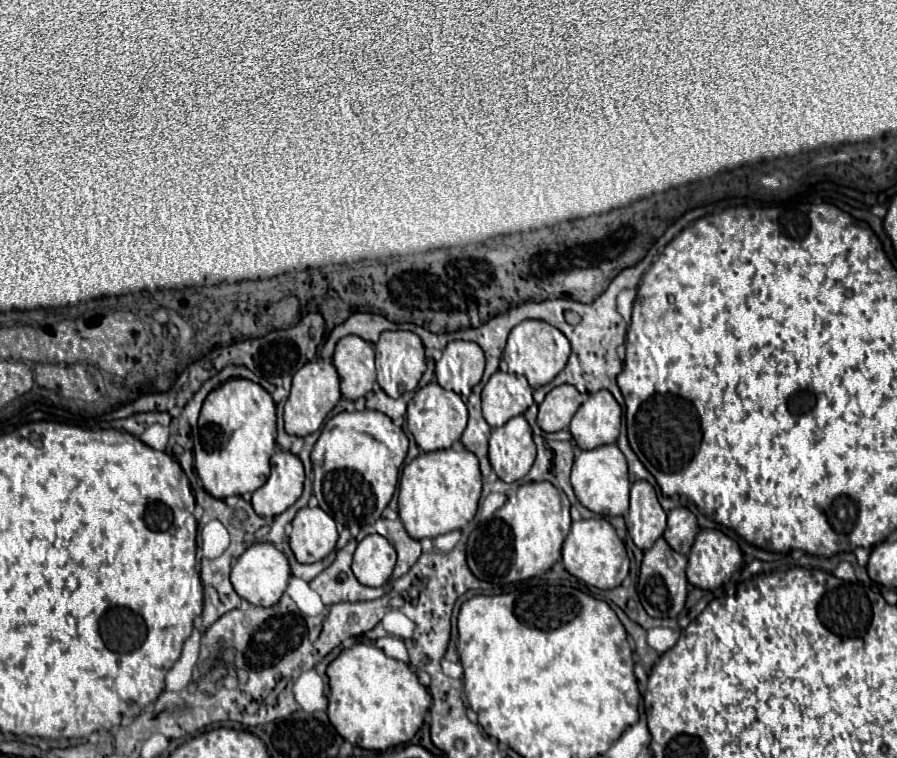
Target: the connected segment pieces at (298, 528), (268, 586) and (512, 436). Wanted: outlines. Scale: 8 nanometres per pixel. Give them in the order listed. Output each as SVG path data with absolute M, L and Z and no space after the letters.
M303 507L297 511L289 545L299 563L315 563L327 557L337 543L337 525L321 507Z
M255 543L247 547L231 569L231 585L237 591L237 595L249 601L251 605L259 605L259 607L277 605L287 589L289 577L291 577L291 569L287 557L271 543Z
M523 415L493 429L489 437L489 461L497 477L505 483L523 479L529 473L535 455L533 433Z

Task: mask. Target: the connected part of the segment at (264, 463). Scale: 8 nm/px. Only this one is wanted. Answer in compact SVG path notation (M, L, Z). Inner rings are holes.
M227 379L203 401L199 441L195 441L195 471L205 491L217 499L245 495L259 489L269 477L269 459L275 449L277 425L271 395L249 379Z

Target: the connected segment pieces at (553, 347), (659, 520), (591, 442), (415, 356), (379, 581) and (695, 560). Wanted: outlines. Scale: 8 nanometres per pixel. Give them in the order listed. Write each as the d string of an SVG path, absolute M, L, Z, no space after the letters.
M527 319L515 325L507 337L507 345L503 349L503 359L509 365L509 371L515 375L525 375L531 387L539 387L549 383L567 363L571 354L571 346L567 337L553 325L539 321L539 319Z
M637 481L631 487L631 507L625 517L633 543L645 551L665 531L665 511L657 501L657 493L649 481Z
M601 389L591 393L571 419L571 435L581 449L595 449L615 443L621 427L621 405L615 397Z
M383 331L379 341L375 343L375 363L377 363L377 383L381 389L397 399L407 391L413 391L425 373L425 353L421 339L411 331Z
M379 533L367 535L355 549L353 573L361 585L381 587L389 581L395 567L395 549Z
M701 529L687 565L687 579L699 589L717 589L743 563L743 553L731 537L719 529Z

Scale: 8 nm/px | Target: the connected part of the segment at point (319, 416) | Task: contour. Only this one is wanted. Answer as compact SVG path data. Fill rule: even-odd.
M311 361L311 363L303 365L303 369L299 369L293 377L293 387L291 387L289 399L284 406L285 431L291 435L297 435L297 437L305 437L309 433L315 433L323 425L325 417L337 405L339 399L341 399L339 375L337 375L337 369L333 367L333 363Z

